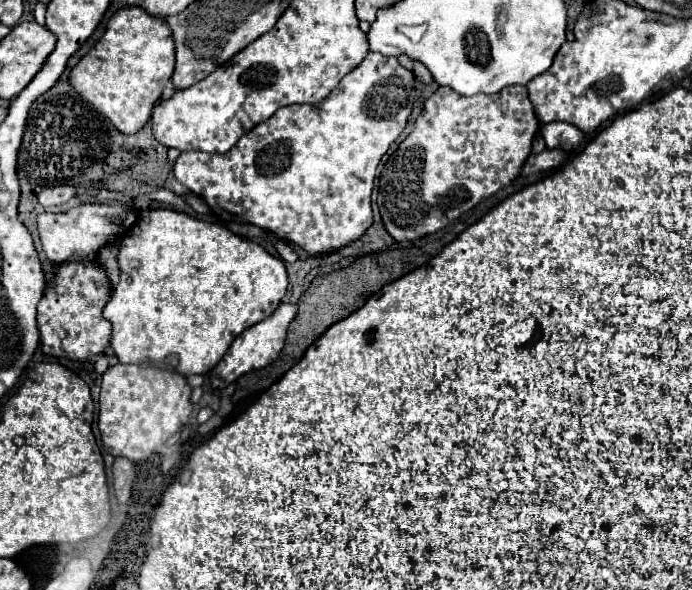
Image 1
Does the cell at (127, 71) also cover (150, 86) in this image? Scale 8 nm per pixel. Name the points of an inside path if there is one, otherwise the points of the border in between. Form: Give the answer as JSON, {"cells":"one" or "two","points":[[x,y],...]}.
{"cells":"one","points":[[137,83]]}

